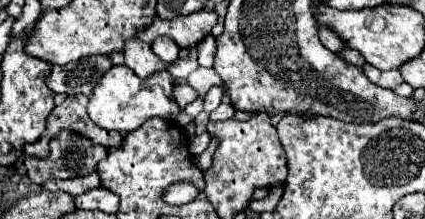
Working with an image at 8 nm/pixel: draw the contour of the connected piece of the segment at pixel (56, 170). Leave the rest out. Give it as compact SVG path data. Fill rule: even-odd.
M66 129L66 131L60 131L56 137L52 137L48 157L26 157L24 159L24 167L26 167L26 175L30 177L30 181L42 185L44 181L48 181L52 177L70 179L70 177L88 175L88 173L96 171L98 161L104 159L104 157L106 157L106 149L102 145L96 145L90 139L80 137L74 131L68 131Z

